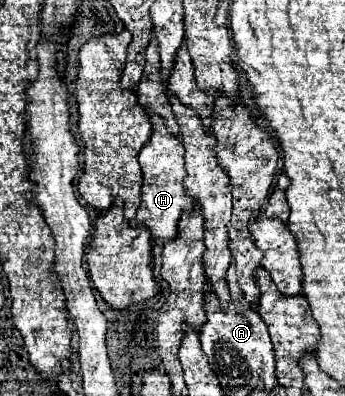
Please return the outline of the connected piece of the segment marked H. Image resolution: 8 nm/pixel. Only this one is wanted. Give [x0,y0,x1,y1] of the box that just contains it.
[129,114,193,242]

